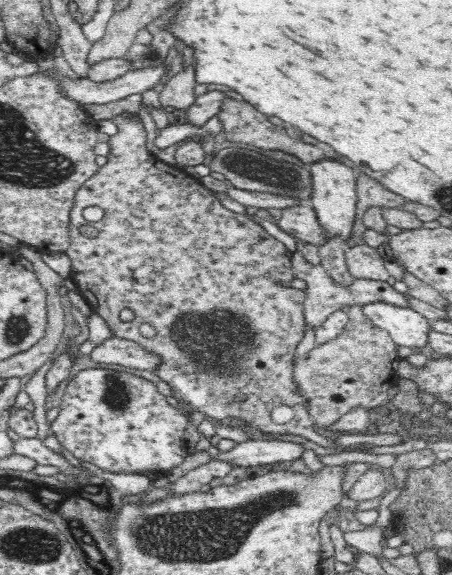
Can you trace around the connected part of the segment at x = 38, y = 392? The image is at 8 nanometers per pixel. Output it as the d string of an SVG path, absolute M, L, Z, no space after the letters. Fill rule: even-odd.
M54 361L46 362L42 367L23 385L23 390L27 392L31 398L32 413L36 426L38 427L39 439L44 439L48 434L51 434L48 422L46 420L46 411L44 410L44 404L46 403L46 396L49 392L46 386L45 375L52 367Z

